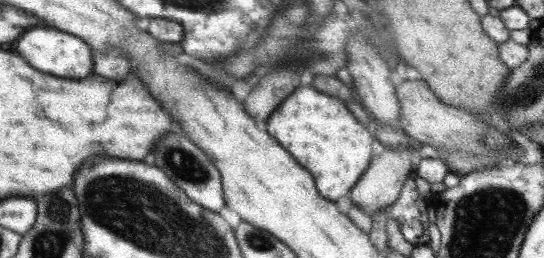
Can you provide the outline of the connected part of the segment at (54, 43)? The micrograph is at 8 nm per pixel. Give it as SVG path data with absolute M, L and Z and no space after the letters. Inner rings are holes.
M28 29L24 37L16 43L16 53L24 57L26 61L32 61L31 65L36 65L42 73L50 73L54 77L62 79L78 80L88 77L93 73L93 59L91 49L79 38L68 33L57 31L56 29Z

